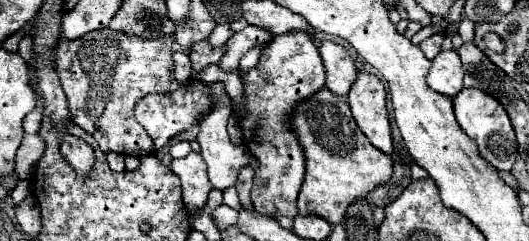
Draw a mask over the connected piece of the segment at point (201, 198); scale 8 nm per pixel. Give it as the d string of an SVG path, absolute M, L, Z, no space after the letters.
M190 152L186 158L172 160L170 170L178 174L182 180L182 198L188 210L202 210L208 202L208 194L212 190L210 180L206 176L206 162L200 154Z

